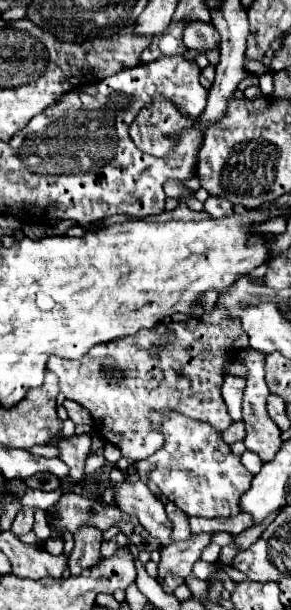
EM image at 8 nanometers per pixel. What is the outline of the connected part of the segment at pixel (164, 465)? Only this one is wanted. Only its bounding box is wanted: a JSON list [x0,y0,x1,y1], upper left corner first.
[129,414,253,518]

